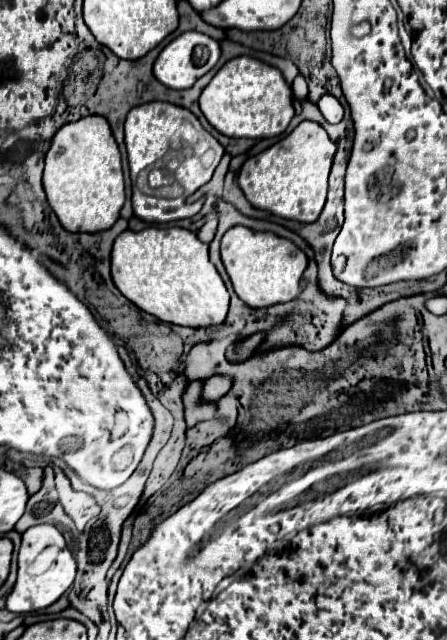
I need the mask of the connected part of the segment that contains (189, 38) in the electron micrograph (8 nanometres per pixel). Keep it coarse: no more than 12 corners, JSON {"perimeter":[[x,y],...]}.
{"perimeter":[[184,32],[156,58],[154,76],[192,88],[216,66],[218,40]]}

